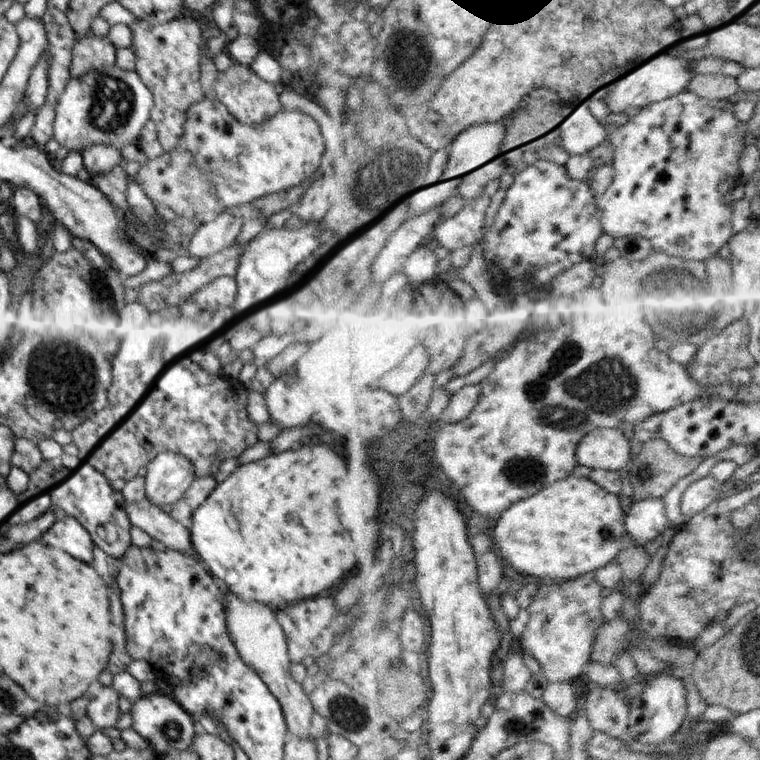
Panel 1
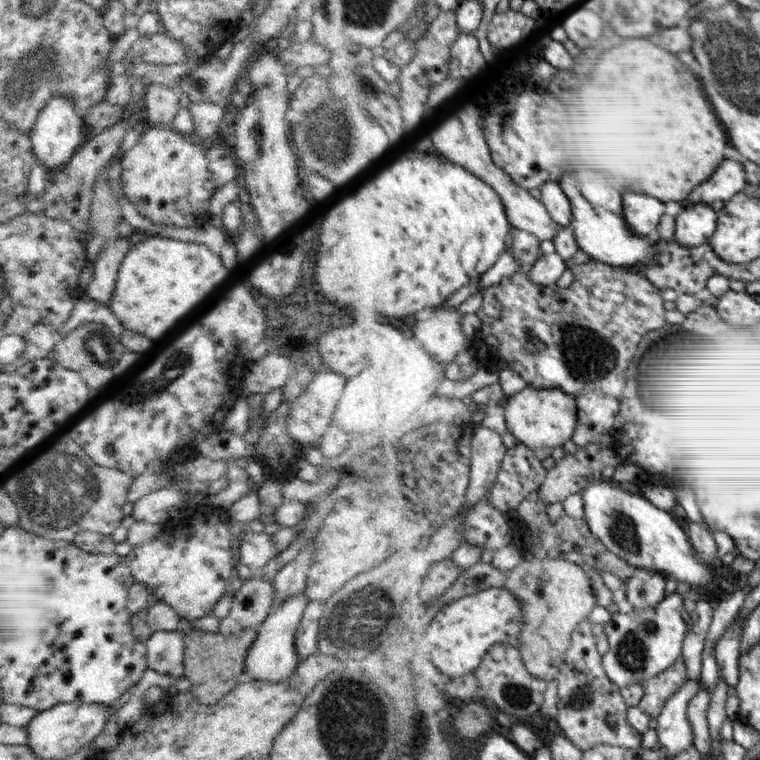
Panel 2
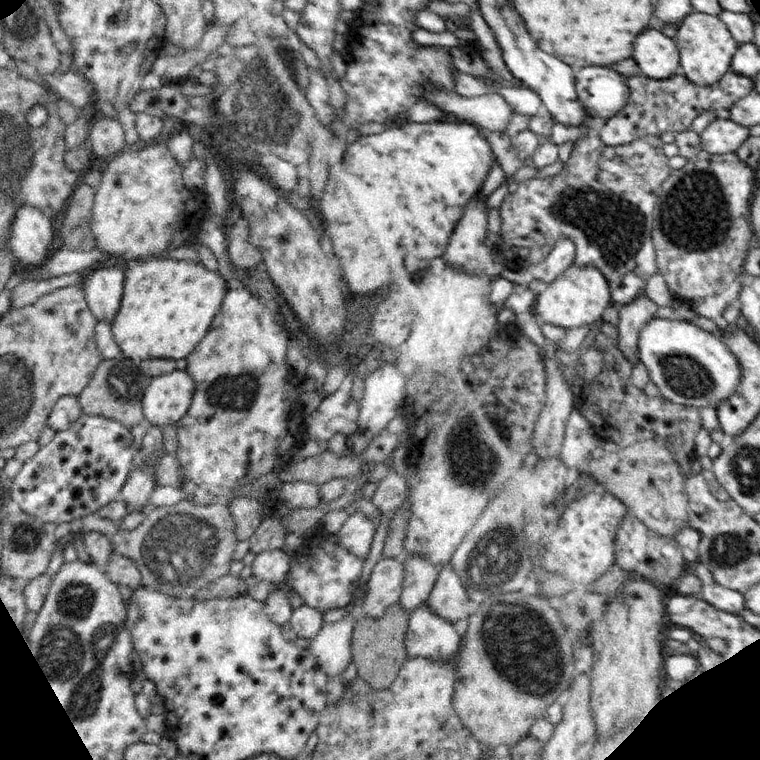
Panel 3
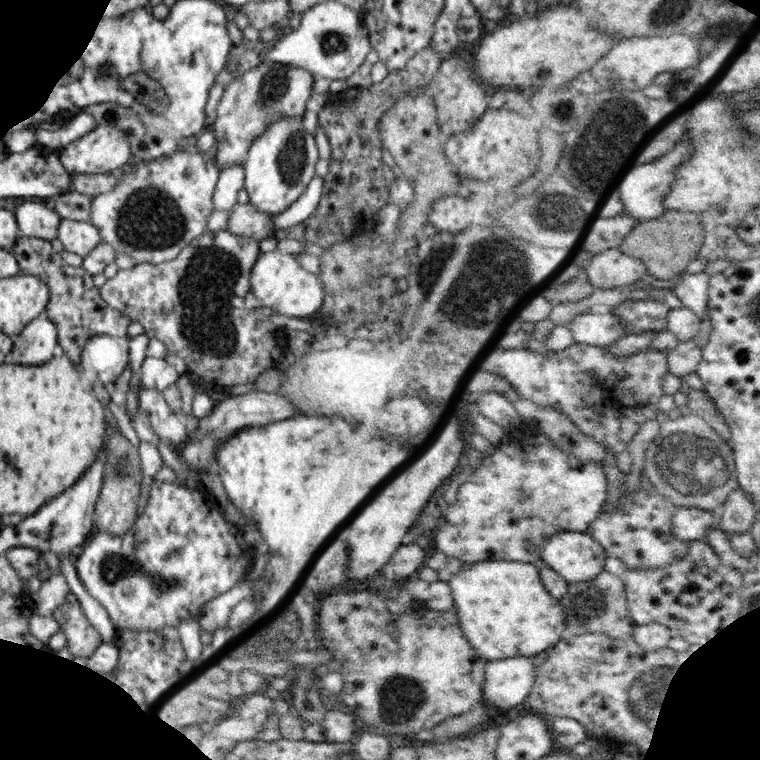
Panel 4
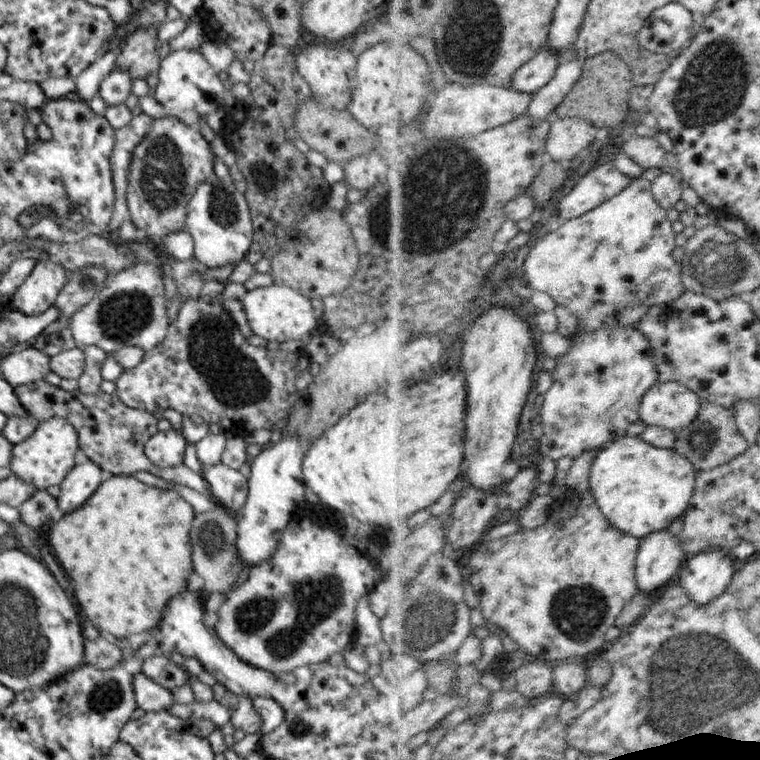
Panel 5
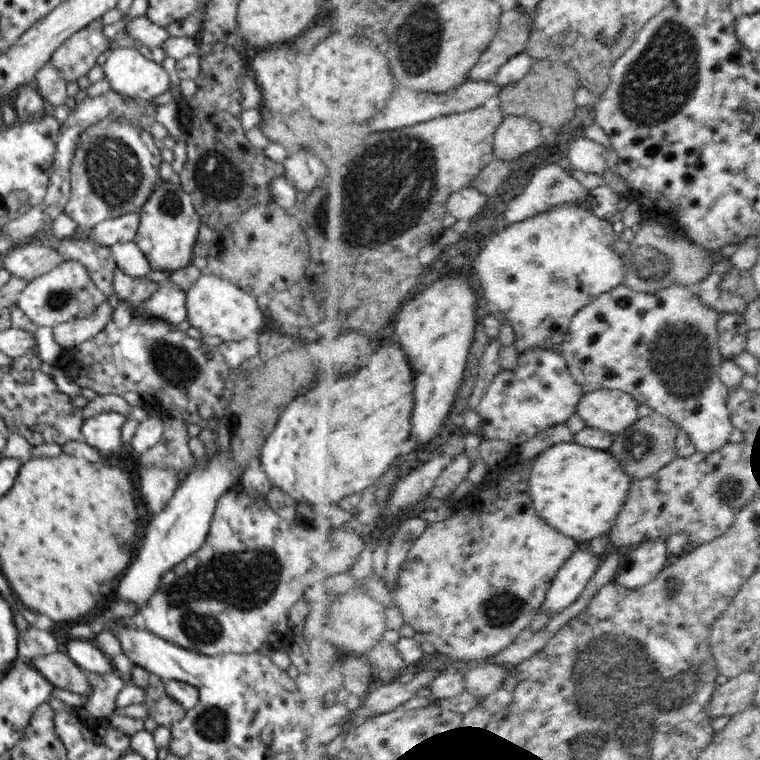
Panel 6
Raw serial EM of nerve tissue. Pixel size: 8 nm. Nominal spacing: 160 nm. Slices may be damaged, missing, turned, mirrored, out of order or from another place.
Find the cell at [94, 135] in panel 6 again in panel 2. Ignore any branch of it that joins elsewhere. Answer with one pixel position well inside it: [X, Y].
[646, 587]

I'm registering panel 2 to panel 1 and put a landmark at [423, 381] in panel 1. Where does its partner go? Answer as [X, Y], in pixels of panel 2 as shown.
[303, 386]

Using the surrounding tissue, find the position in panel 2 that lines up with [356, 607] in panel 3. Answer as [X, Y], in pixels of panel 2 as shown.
[208, 610]

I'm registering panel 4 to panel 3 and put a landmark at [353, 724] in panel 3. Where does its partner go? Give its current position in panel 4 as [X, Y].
[749, 223]

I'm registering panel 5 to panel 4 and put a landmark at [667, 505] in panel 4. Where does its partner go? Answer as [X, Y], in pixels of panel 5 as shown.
[720, 316]

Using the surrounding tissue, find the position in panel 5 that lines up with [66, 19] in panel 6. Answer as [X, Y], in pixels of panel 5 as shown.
[119, 42]

